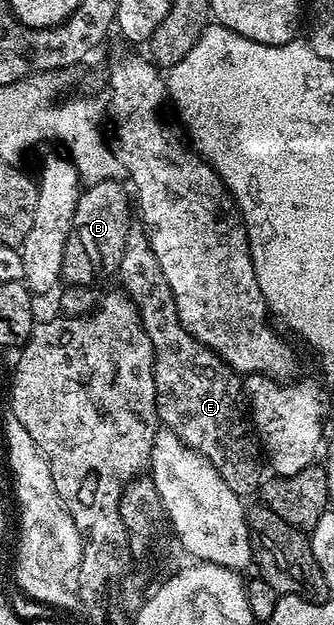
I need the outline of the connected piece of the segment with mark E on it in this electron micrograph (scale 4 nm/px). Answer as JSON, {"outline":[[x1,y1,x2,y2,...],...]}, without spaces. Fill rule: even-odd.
{"outline":[[131,225,124,240,124,256,116,275,121,289,134,302,142,321,142,331,154,349,154,387,158,393,156,409,161,425,175,433,180,441,203,454,216,468,232,492,247,496,264,481,264,454,251,427,242,423,238,411,239,375,214,351,201,346,180,324,176,300,141,225]]}

